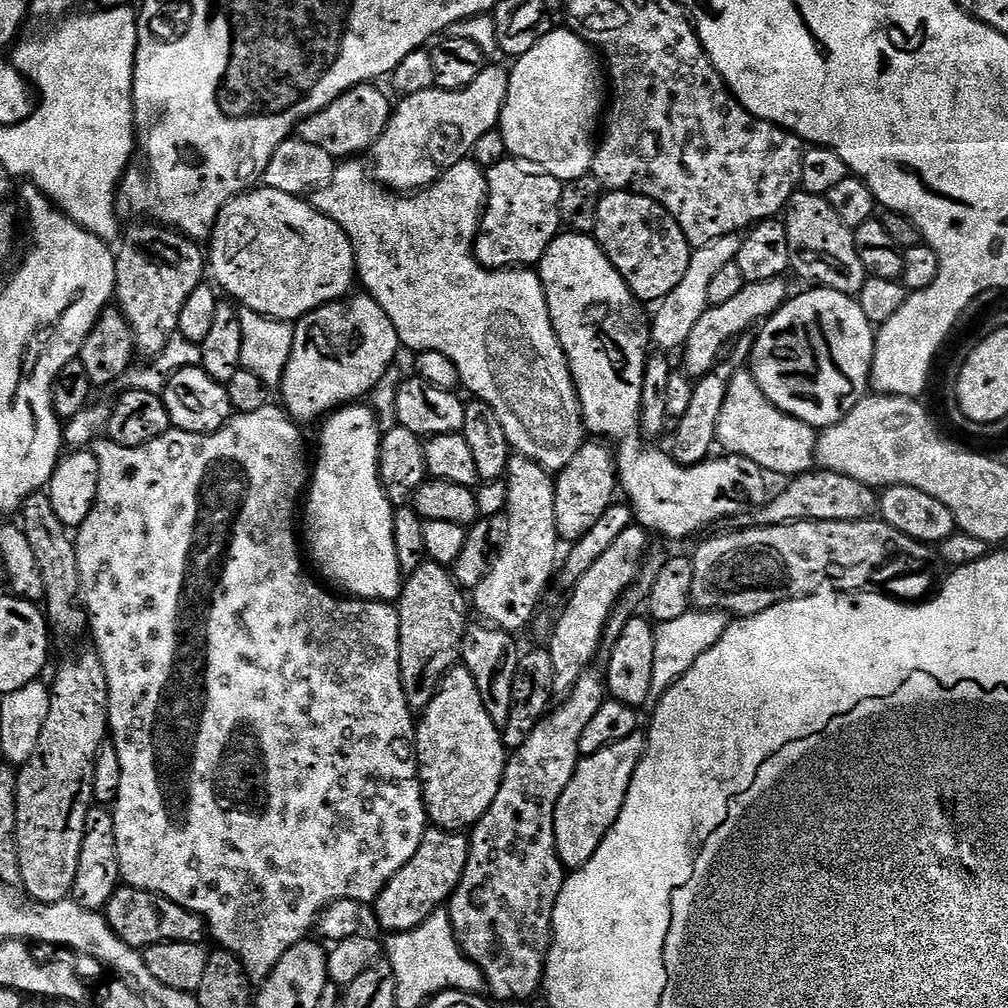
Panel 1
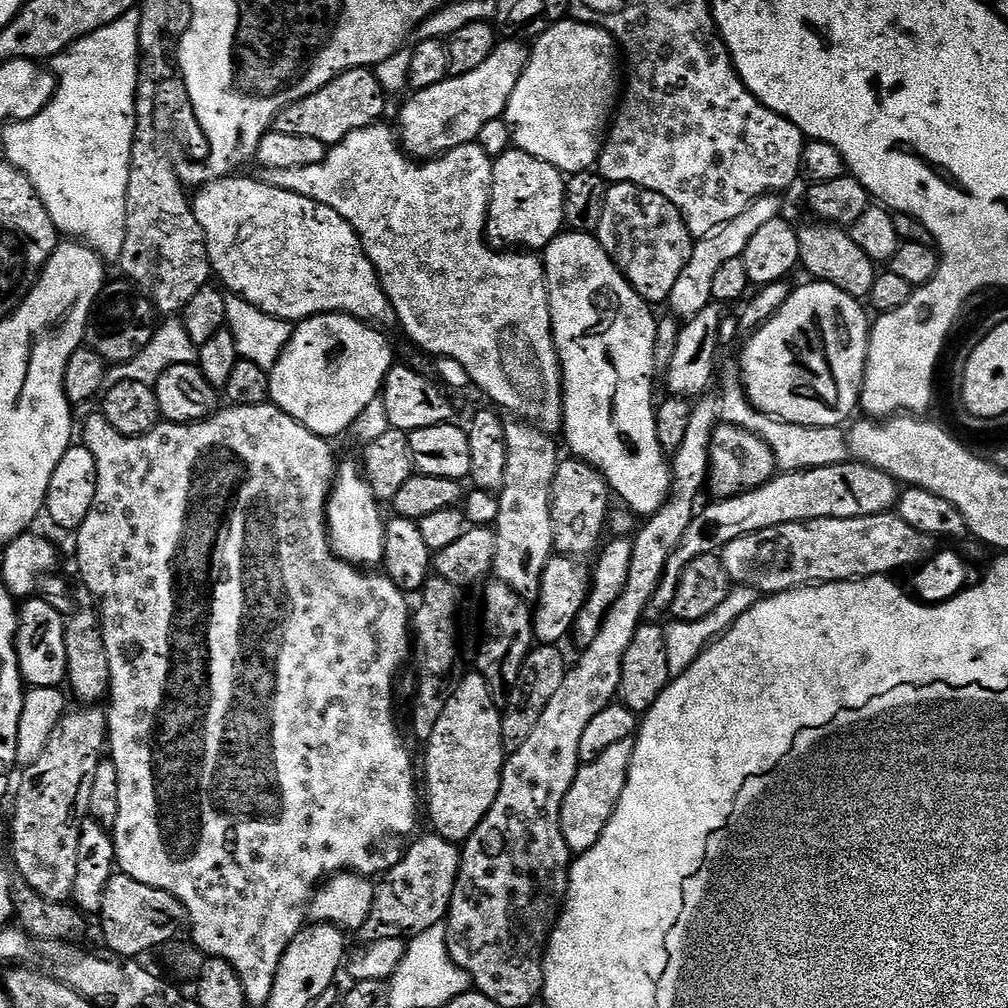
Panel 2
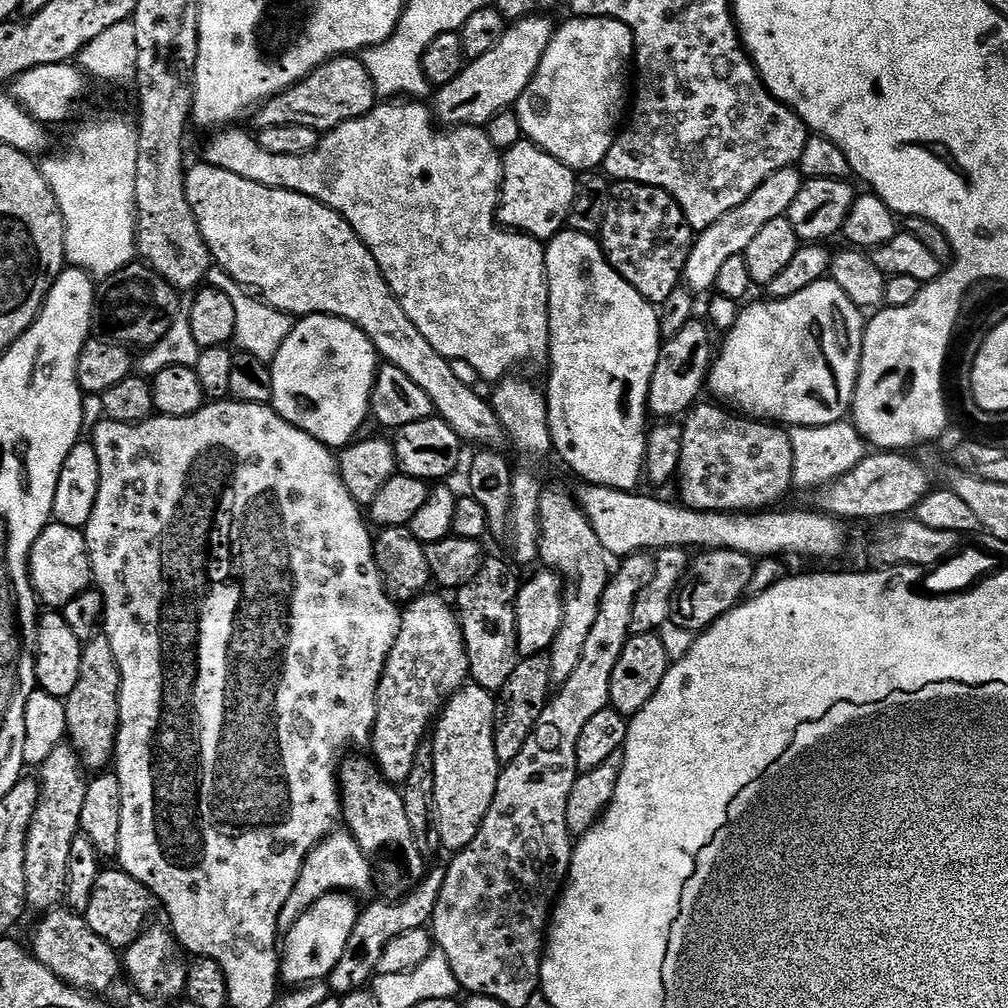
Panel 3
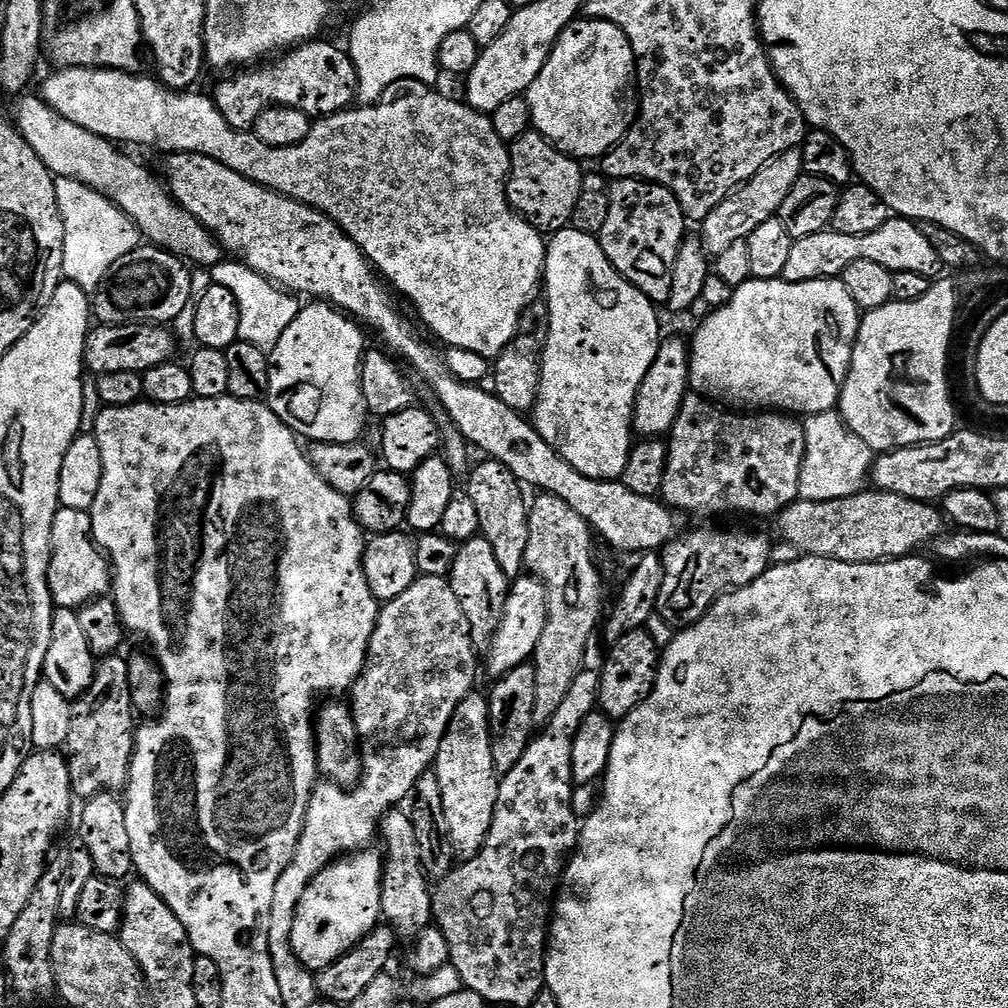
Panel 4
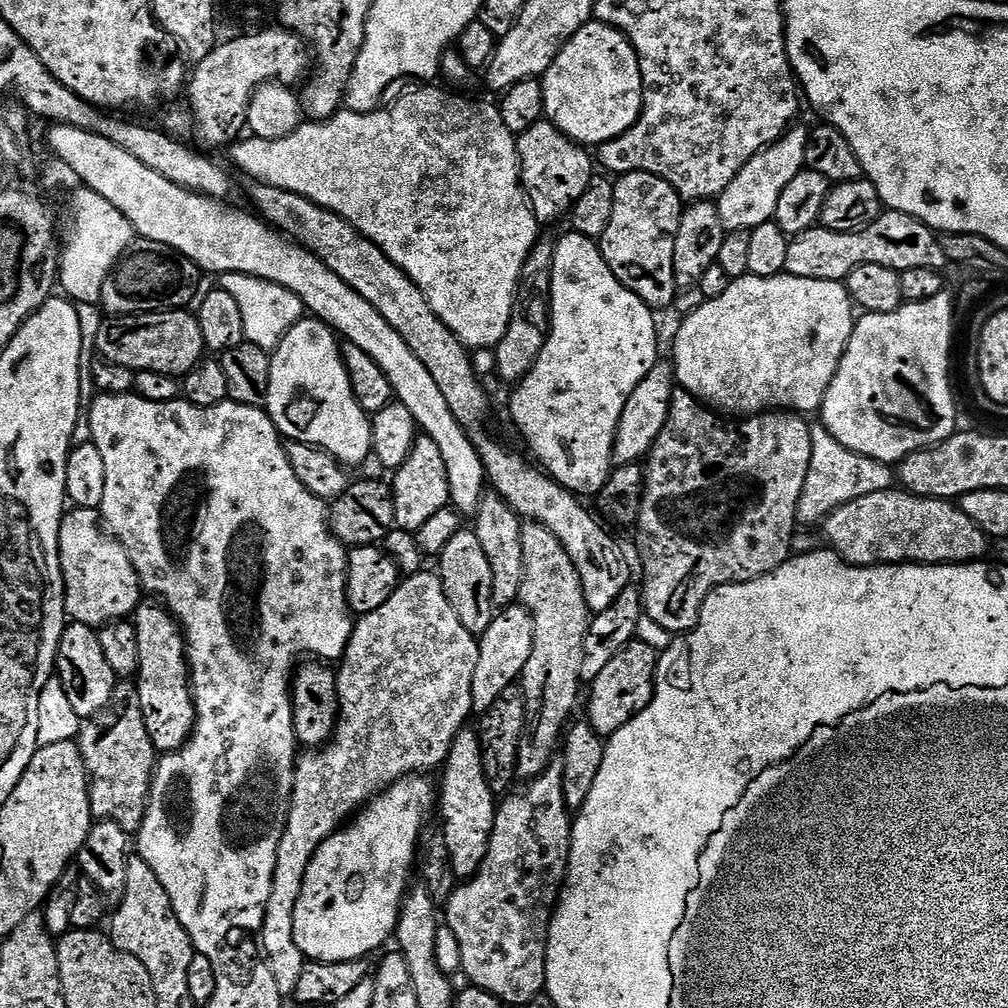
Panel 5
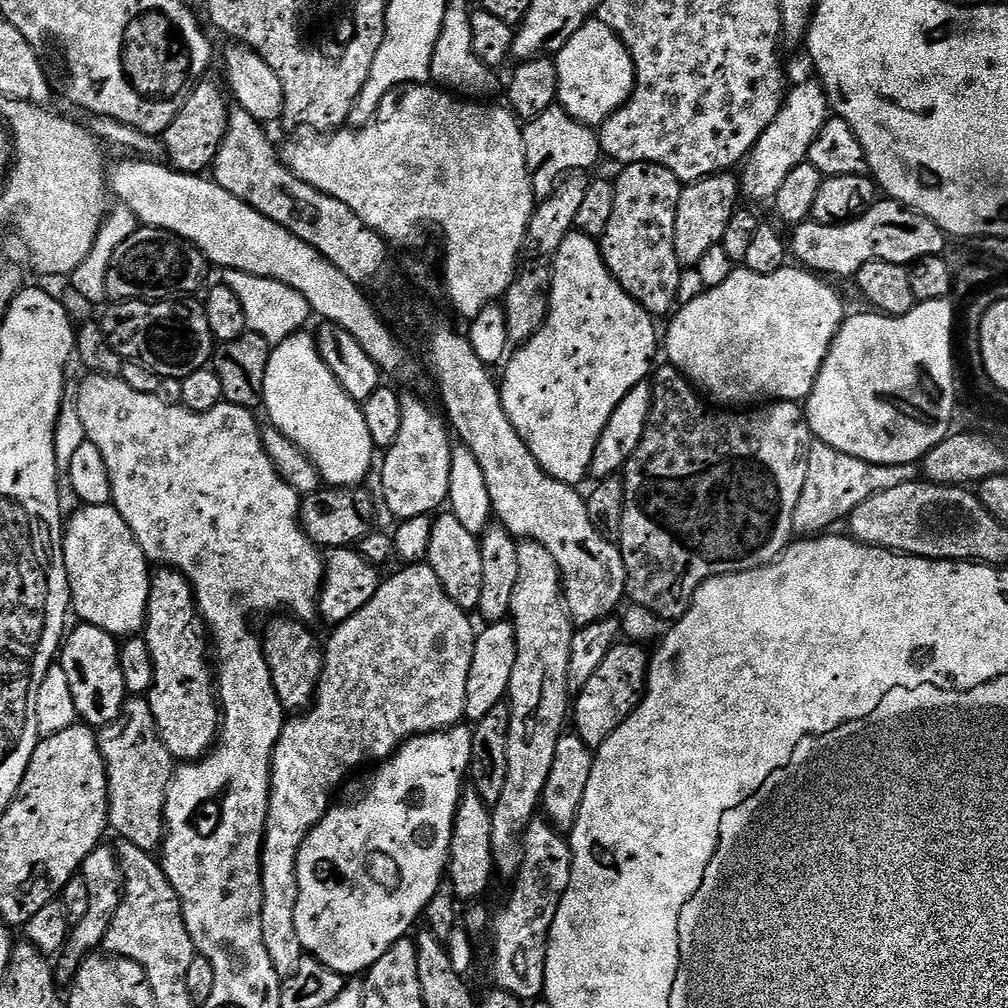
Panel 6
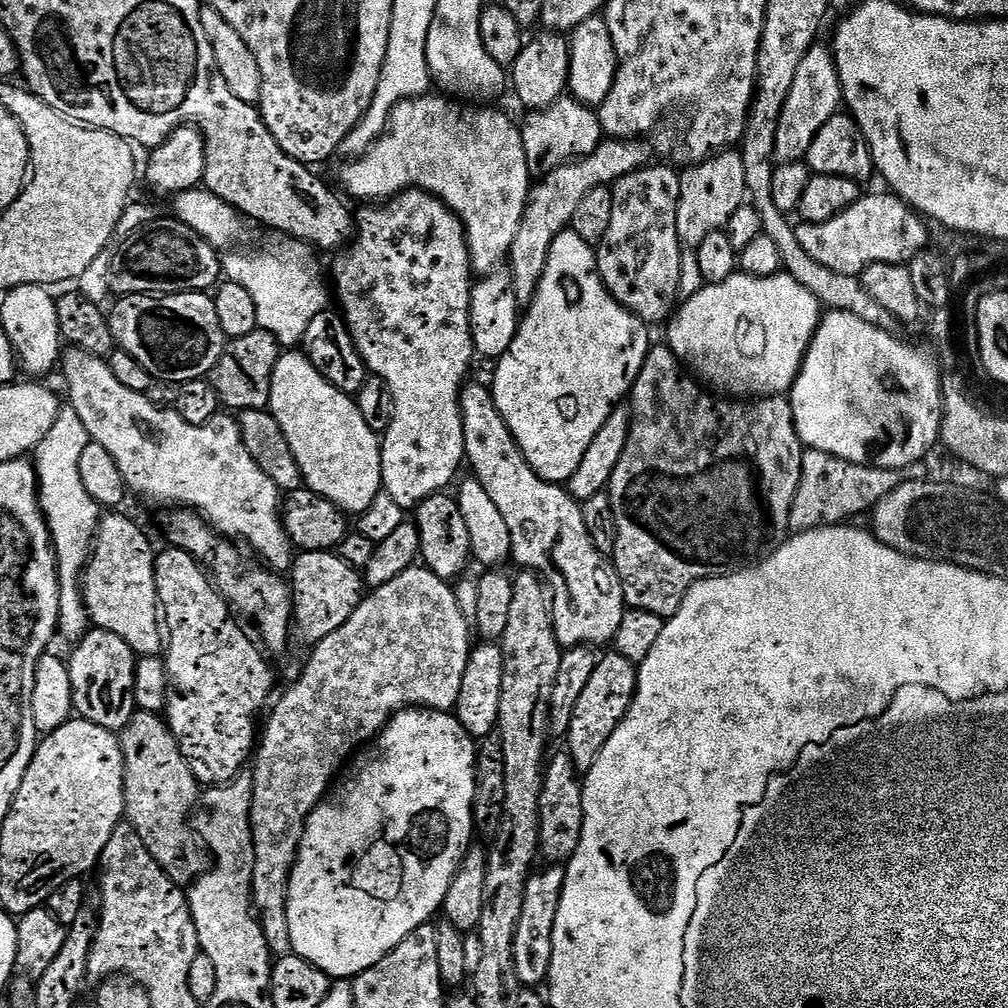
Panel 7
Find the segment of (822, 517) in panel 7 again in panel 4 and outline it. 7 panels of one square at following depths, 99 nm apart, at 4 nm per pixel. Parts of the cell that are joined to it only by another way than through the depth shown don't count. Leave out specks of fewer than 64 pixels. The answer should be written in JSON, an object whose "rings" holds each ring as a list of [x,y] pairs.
{"rings":[[[839,411],[823,412],[803,421],[806,450],[800,475],[799,499],[810,502],[834,502],[838,498],[850,498],[865,491],[872,475],[874,453],[858,434],[844,425]]]}

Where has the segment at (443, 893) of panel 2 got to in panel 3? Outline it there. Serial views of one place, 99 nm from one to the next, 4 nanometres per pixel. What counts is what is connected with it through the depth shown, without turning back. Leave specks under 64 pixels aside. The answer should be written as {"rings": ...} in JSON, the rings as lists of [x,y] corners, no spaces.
{"rings":[[[429,871],[417,888],[413,888],[407,896],[399,898],[380,898],[377,904],[361,911],[356,918],[356,925],[350,934],[350,942],[346,942],[346,950],[342,950],[342,958],[338,958],[338,966],[326,977],[326,983],[337,997],[343,998],[352,992],[367,989],[377,975],[376,967],[382,958],[382,950],[394,942],[394,938],[404,936],[406,930],[423,928],[431,921],[438,896],[442,894],[444,872]]]}

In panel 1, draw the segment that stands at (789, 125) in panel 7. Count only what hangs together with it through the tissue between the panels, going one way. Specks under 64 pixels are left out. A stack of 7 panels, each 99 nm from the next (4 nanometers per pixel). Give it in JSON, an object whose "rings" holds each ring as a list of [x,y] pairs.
{"rings":[[[733,234],[711,240],[706,246],[693,251],[690,266],[686,266],[686,274],[682,274],[682,282],[678,282],[678,286],[674,286],[674,290],[670,290],[670,294],[666,294],[666,298],[659,301],[657,308],[660,309],[657,310],[656,317],[654,315],[651,317],[650,340],[657,349],[668,354],[672,354],[675,348],[676,351],[683,349],[695,324],[698,323],[698,318],[702,318],[704,311],[710,307],[706,293],[711,280],[720,273],[722,266],[735,261],[740,249],[740,242],[741,237]]]}

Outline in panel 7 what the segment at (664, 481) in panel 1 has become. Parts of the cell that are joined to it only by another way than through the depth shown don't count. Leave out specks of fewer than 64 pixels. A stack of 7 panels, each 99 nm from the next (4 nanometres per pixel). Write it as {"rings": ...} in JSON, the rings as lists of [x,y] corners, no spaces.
{"rings":[[[571,230],[558,233],[550,246],[550,258],[546,262],[542,282],[538,282],[538,290],[534,294],[532,304],[523,313],[516,337],[506,349],[504,356],[495,361],[496,373],[493,374],[492,380],[490,379],[492,397],[510,430],[510,434],[514,434],[526,462],[543,480],[548,480],[551,484],[563,485],[574,474],[574,470],[578,470],[578,462],[582,462],[586,450],[590,450],[590,442],[594,442],[594,434],[598,434],[598,430],[602,430],[606,418],[610,418],[612,411],[623,401],[620,399],[623,396],[625,399],[631,393],[632,384],[642,370],[642,362],[646,362],[646,354],[650,347],[648,332],[650,332],[649,325],[645,324],[643,320],[639,320],[633,312],[627,312],[608,292],[607,286],[600,277],[600,271],[596,268],[596,254],[593,245],[578,238],[578,234]]]}

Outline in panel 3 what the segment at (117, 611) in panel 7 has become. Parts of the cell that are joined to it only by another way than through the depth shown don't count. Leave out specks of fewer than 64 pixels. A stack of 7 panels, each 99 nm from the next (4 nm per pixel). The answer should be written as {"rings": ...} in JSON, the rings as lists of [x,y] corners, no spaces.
{"rings":[[[49,522],[32,544],[32,552],[28,555],[28,577],[32,580],[37,601],[48,610],[63,609],[70,598],[86,591],[93,579],[92,563],[88,557],[83,531]]]}

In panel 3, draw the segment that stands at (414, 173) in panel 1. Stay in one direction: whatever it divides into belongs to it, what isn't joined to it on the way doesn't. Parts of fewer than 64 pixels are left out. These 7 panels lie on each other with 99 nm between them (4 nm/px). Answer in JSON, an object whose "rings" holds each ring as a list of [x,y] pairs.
{"rings":[[[541,14],[509,23],[502,34],[502,42],[498,42],[498,46],[490,50],[490,54],[482,54],[482,58],[465,63],[462,74],[458,74],[454,82],[435,93],[435,119],[444,126],[484,126],[498,112],[511,109],[526,90],[526,86],[530,86],[542,62],[542,54],[546,54],[546,46],[550,46],[554,31],[552,18],[551,15]]]}

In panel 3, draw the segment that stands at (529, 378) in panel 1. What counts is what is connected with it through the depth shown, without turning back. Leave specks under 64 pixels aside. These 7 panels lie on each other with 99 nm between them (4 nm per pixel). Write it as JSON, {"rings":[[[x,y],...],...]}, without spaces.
{"rings":[[[400,98],[395,102],[377,103],[376,107],[369,110],[362,118],[354,118],[350,122],[342,122],[337,128],[331,128],[329,132],[323,133],[320,137],[320,141],[314,146],[314,150],[310,150],[306,154],[270,154],[270,150],[262,150],[259,139],[257,139],[253,133],[251,136],[250,133],[243,132],[240,126],[228,126],[212,134],[217,134],[217,136],[209,138],[208,145],[204,148],[202,160],[203,163],[209,164],[210,166],[218,166],[222,170],[230,170],[230,174],[238,174],[238,178],[246,178],[250,182],[258,182],[262,186],[270,186],[278,190],[290,190],[298,194],[306,194],[306,198],[314,198],[318,202],[322,202],[326,205],[330,210],[337,212],[339,216],[352,227],[354,234],[358,234],[358,238],[367,246],[370,250],[370,254],[374,254],[374,262],[378,262],[378,266],[382,270],[382,274],[386,278],[390,290],[399,298],[402,310],[406,310],[406,318],[410,318],[410,322],[414,322],[414,326],[418,326],[418,334],[422,334],[422,338],[426,338],[426,342],[430,342],[430,346],[434,346],[434,350],[438,350],[438,354],[442,354],[446,359],[470,362],[470,366],[474,366],[474,370],[480,376],[481,381],[487,382],[487,380],[492,380],[491,382],[499,382],[513,370],[516,370],[516,367],[518,367],[523,360],[540,360],[540,362],[544,362],[548,359],[548,275],[544,269],[545,245],[534,236],[525,236],[522,232],[511,231],[498,223],[496,218],[496,206],[500,202],[500,184],[504,181],[504,166],[502,163],[501,149],[495,148],[490,142],[487,131],[485,131],[483,127],[475,124],[461,124],[459,126],[449,127],[445,130],[443,127],[438,126],[433,113],[430,111],[429,105],[427,108],[424,104],[416,103],[420,102],[412,98]]]}

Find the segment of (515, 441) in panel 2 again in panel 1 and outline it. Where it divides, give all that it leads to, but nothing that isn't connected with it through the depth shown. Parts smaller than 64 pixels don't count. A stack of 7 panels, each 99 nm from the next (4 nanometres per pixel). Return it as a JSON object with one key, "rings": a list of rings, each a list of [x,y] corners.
{"rings":[[[513,455],[508,462],[506,473],[508,485],[508,506],[506,519],[508,529],[504,535],[504,544],[492,561],[492,569],[482,578],[482,582],[471,593],[470,600],[474,605],[474,612],[481,616],[485,625],[499,628],[501,632],[519,634],[527,629],[537,615],[536,607],[548,588],[548,583],[554,580],[554,573],[558,568],[558,556],[556,560],[556,519],[554,518],[554,498],[556,497],[556,486],[553,477],[542,466],[538,466],[525,456]]]}

